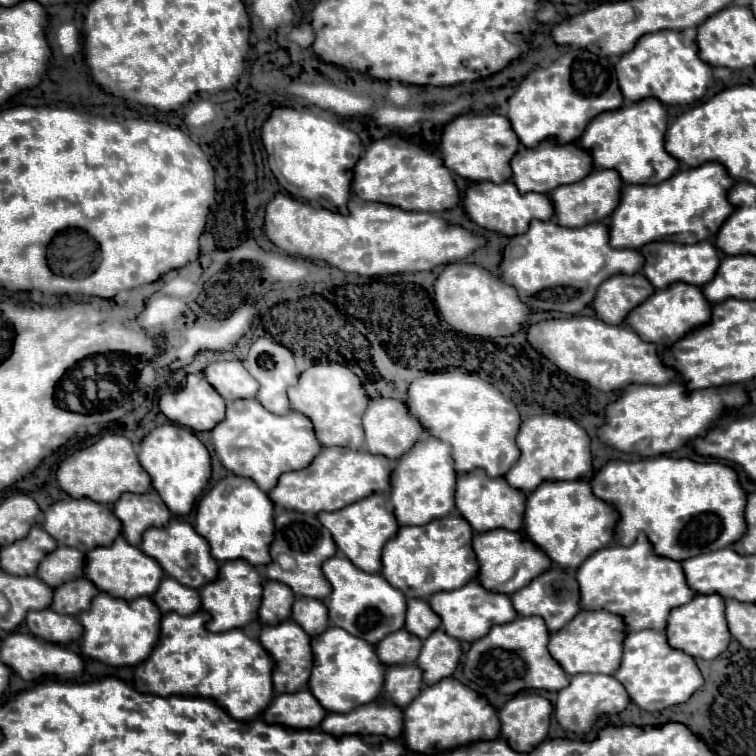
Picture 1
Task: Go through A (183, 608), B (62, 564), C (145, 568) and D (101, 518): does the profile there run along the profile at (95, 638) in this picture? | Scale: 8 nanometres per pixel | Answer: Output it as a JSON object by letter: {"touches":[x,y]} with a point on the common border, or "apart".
{"A":{"touches":[156,604]},"B":"apart","C":{"touches":[124,598]},"D":"apart"}

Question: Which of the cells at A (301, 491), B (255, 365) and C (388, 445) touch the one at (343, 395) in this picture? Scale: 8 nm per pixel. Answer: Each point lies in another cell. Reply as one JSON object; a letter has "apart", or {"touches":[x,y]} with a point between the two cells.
{"A":{"touches":[344,446]},"B":{"touches":[288,388]},"C":{"touches":[362,425]}}

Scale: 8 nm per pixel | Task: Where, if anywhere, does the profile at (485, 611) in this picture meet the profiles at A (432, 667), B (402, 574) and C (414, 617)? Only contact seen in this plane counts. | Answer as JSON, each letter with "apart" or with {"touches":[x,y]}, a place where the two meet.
{"A":{"touches":[450,634]},"B":{"touches":[452,589]},"C":{"touches":[434,611]}}

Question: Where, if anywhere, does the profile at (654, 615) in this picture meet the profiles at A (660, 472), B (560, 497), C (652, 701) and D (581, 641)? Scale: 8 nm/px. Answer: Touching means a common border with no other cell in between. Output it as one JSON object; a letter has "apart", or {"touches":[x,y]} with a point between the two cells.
{"A":{"touches":[651,544]},"B":{"touches":[594,552]},"C":{"touches":[646,629]},"D":{"touches":[609,612]}}

